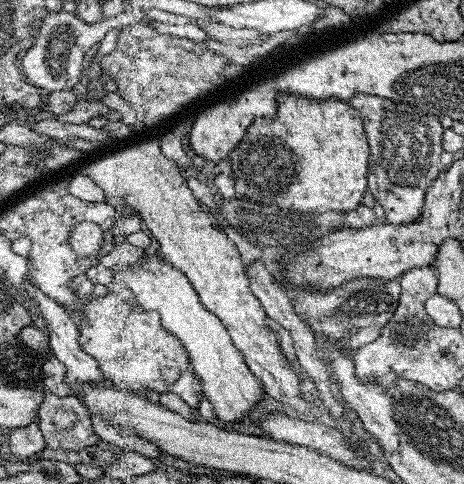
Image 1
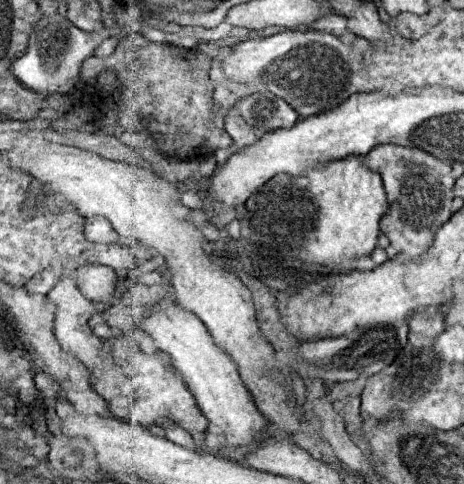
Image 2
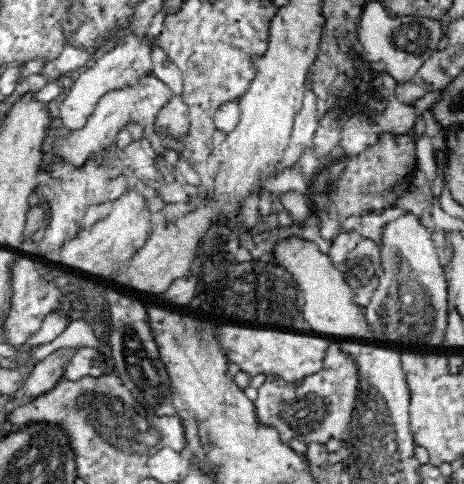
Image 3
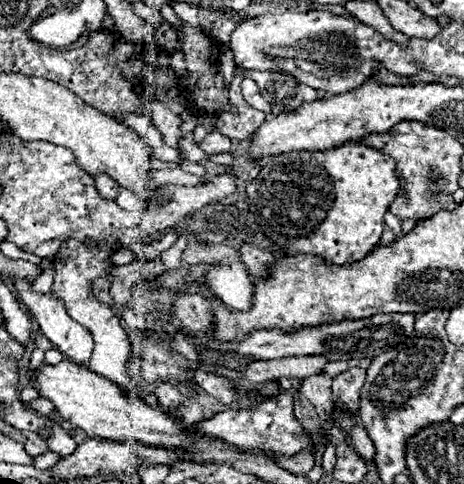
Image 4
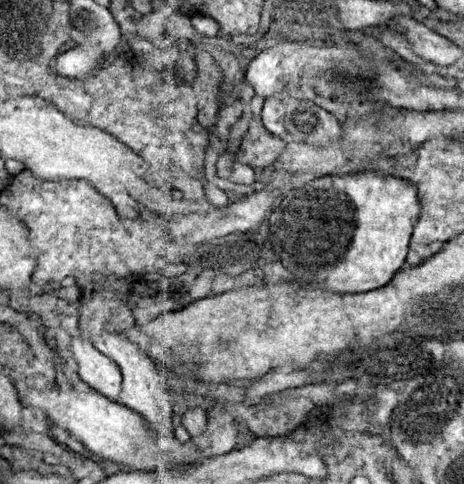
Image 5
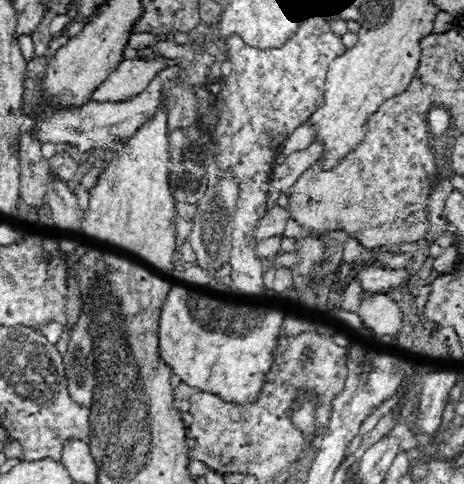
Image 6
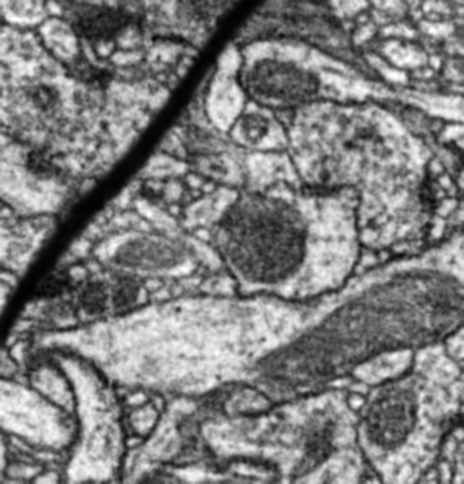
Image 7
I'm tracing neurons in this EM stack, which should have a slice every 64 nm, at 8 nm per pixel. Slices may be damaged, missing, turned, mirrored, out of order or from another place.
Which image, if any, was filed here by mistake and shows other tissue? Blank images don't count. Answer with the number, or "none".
none

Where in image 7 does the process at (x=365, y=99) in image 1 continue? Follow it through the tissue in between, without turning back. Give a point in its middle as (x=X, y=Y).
(x=369, y=147)

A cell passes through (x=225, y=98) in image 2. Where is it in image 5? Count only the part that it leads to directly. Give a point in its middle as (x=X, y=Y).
(x=262, y=149)

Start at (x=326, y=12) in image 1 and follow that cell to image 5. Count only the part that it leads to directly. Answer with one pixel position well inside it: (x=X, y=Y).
(x=400, y=45)

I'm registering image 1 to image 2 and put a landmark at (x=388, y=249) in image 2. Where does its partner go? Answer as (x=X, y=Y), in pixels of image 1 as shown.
(x=377, y=207)

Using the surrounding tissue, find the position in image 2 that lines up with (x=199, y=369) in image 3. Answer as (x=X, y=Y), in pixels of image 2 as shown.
(x=367, y=297)

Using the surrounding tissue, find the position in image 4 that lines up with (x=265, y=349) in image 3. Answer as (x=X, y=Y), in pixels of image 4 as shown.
(x=364, y=208)

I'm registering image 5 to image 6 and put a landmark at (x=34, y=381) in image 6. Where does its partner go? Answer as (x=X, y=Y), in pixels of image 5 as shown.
(x=440, y=403)

